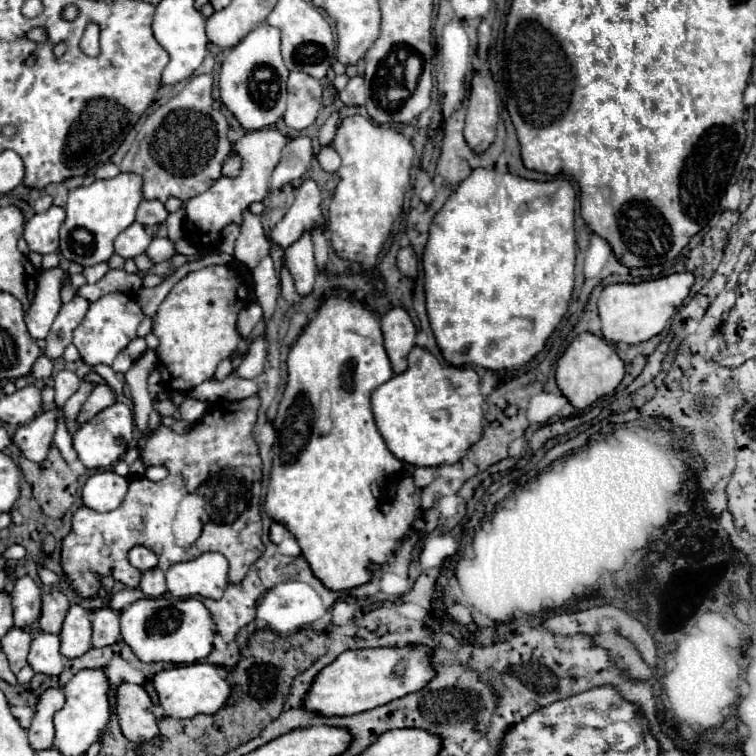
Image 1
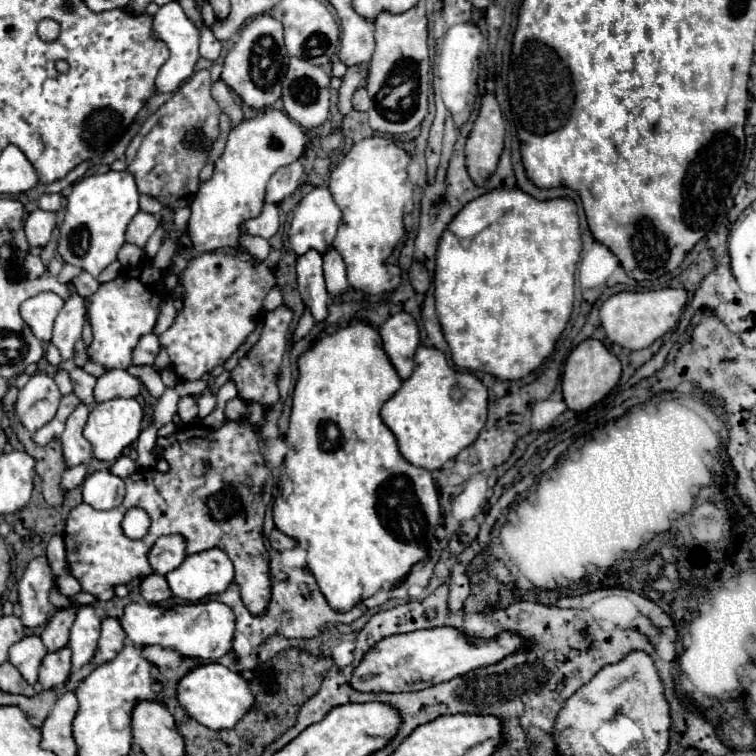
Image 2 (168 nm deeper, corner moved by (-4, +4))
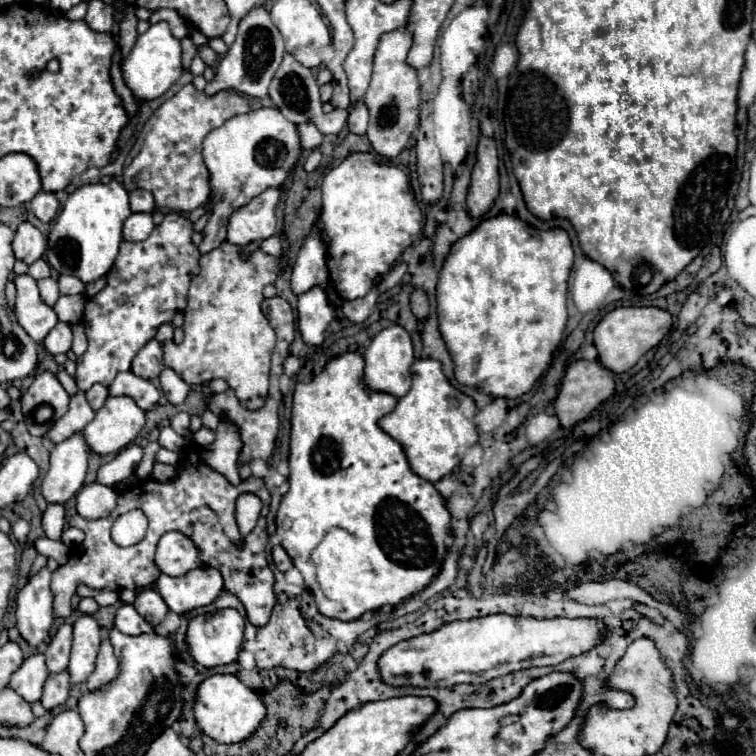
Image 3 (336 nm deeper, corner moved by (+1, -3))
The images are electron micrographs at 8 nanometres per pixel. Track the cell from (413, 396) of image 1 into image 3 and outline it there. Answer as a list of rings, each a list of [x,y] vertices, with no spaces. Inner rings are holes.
[[[416,360],[410,372],[412,388],[406,396],[398,398],[396,408],[382,416],[378,424],[402,446],[412,472],[428,482],[436,482],[450,474],[460,464],[466,450],[478,442],[478,430],[474,424],[476,402],[464,392],[452,388],[438,360]]]

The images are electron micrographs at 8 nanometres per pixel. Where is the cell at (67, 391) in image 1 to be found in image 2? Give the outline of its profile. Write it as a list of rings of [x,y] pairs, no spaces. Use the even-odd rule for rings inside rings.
[[[75,367],[75,369],[71,369],[71,381],[73,381],[73,385],[75,385],[73,393],[79,395],[79,399],[81,399],[87,407],[95,407],[97,401],[95,401],[95,397],[93,397],[93,389],[95,389],[97,377],[93,377],[93,375],[85,373],[83,369]]]

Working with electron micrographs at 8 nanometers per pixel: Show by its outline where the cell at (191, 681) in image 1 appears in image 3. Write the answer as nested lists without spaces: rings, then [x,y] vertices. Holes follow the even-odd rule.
[[[214,674],[206,678],[196,690],[194,702],[194,718],[200,730],[224,744],[246,740],[266,716],[266,708],[260,700],[260,694],[246,688],[234,674]]]

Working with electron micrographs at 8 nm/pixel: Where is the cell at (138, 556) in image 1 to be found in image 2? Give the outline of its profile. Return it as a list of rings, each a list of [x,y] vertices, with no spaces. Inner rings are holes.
[[[179,535],[159,537],[149,553],[149,563],[151,563],[153,571],[159,575],[165,575],[165,573],[177,569],[187,557],[185,547],[187,547],[187,543]]]

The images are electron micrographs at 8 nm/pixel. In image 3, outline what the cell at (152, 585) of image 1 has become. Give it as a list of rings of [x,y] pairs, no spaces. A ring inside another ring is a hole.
[[[144,588],[136,594],[136,600],[134,600],[134,608],[138,610],[140,616],[144,616],[150,624],[158,626],[166,614],[168,614],[168,606],[166,602],[162,600],[162,596],[154,590],[154,588]]]

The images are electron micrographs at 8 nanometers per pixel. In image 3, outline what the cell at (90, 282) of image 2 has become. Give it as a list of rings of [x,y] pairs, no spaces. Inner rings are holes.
[[[60,276],[60,294],[84,294],[86,286],[76,276]]]

